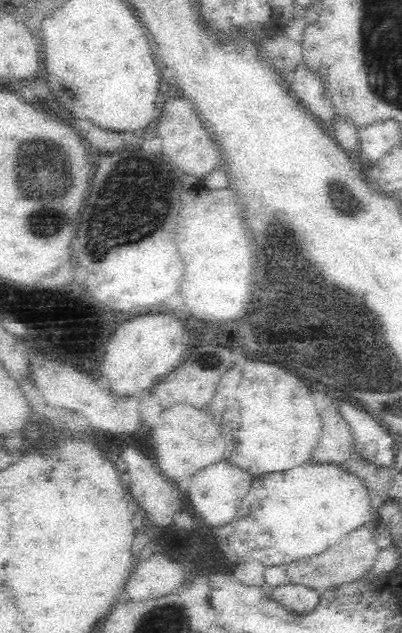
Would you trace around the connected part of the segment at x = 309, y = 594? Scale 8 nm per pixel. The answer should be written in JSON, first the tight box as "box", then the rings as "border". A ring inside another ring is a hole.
{"box":[269,582,321,613],"border":[[[292,582],[271,588],[269,594],[272,599],[294,613],[311,612],[316,609],[321,600],[321,594],[314,588],[310,589]]]}

